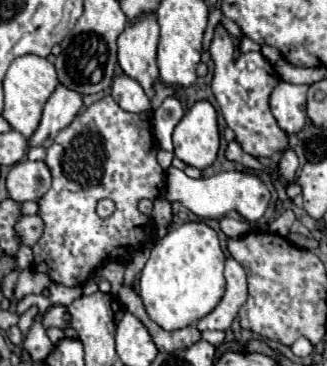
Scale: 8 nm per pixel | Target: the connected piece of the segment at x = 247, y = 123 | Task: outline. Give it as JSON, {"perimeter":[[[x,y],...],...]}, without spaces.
{"perimeter":[[[217,27],[213,41],[211,41],[211,55],[215,63],[213,73],[213,95],[219,103],[221,115],[225,117],[227,125],[235,133],[235,141],[241,145],[241,149],[253,157],[271,157],[275,153],[282,153],[288,161],[277,163],[277,175],[279,183],[289,183],[295,179],[299,169],[299,159],[294,150],[289,148],[289,137],[287,133],[277,125],[271,109],[269,109],[269,95],[279,83],[279,75],[273,69],[273,65],[261,55],[261,53],[243,53],[235,59],[235,43],[225,31],[225,27]]]}

